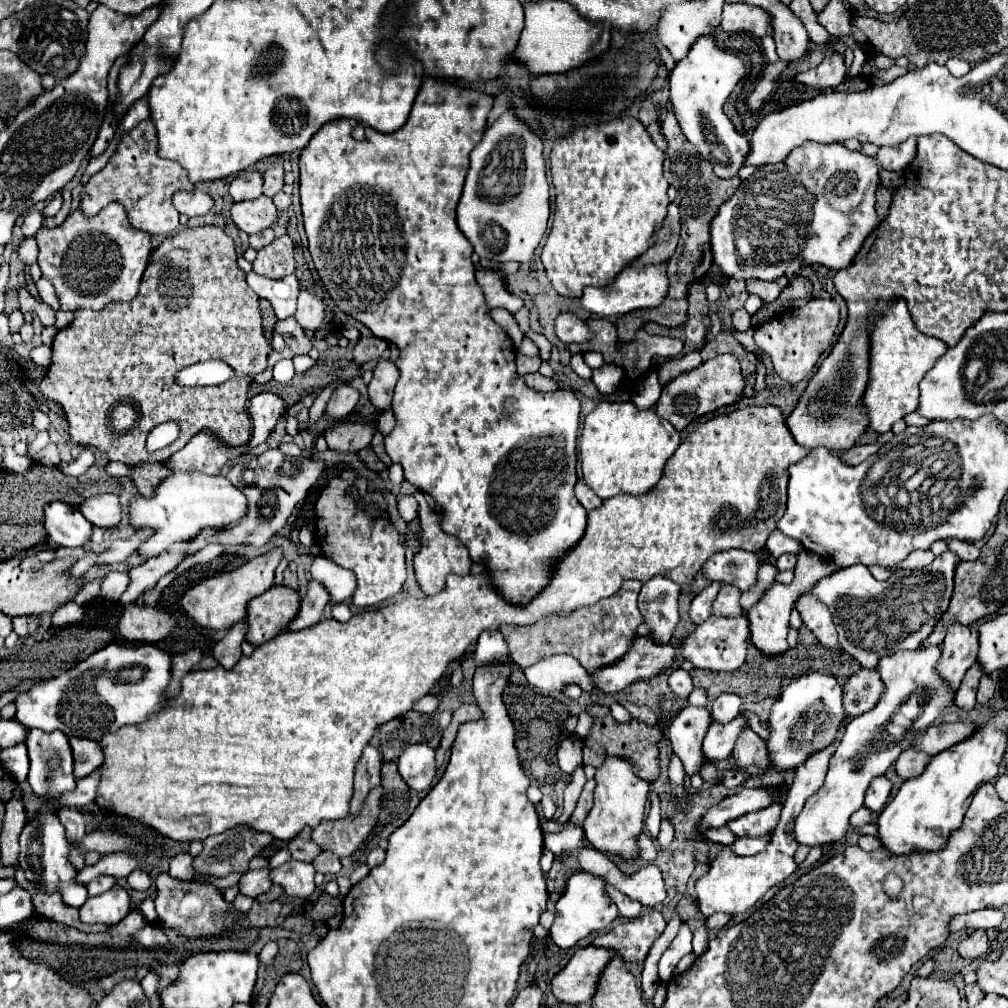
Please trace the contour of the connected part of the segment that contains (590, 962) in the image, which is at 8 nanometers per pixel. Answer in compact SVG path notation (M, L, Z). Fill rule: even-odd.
M583 947L577 949L571 961L561 969L551 983L553 995L565 1003L583 1003L593 999L601 973L607 967L607 961L615 957L615 951L603 947Z

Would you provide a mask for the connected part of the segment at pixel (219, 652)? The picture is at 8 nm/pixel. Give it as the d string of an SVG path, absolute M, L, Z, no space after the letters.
M241 621L241 623L235 623L219 643L215 643L213 655L223 667L235 665L239 661L239 657L243 655L241 643L245 639L245 633L247 633L247 623Z

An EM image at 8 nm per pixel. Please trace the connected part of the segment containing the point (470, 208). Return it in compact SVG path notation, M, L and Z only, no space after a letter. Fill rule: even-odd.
M505 111L483 135L481 143L471 151L471 167L465 179L465 189L457 205L457 225L461 233L469 239L479 257L495 261L517 261L525 263L533 257L549 219L549 183L545 177L545 159L541 139L515 117L515 111ZM497 225L505 231L505 241L497 243L491 227Z

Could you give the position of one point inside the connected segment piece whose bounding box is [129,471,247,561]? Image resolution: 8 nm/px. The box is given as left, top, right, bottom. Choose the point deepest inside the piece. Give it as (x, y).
(185, 503)

